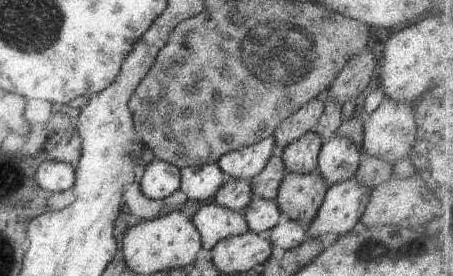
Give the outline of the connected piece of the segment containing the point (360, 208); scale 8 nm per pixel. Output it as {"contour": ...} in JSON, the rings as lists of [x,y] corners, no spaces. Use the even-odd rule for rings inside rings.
{"contour":[[[354,177],[343,182],[331,185],[325,191],[321,204],[318,206],[316,215],[305,229],[305,235],[308,238],[318,238],[324,233],[334,233],[334,235],[343,236],[350,233],[352,227],[366,207],[369,200],[370,189],[360,185]]]}

